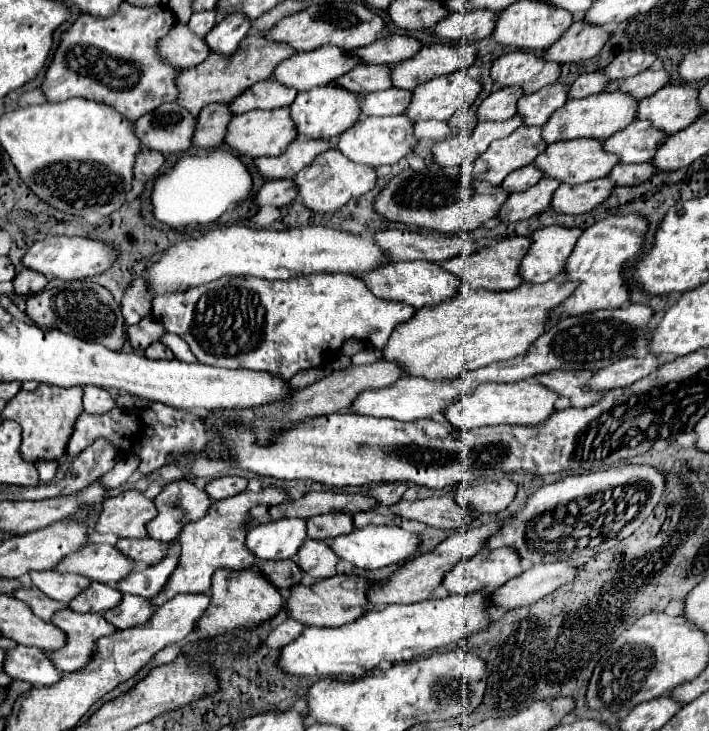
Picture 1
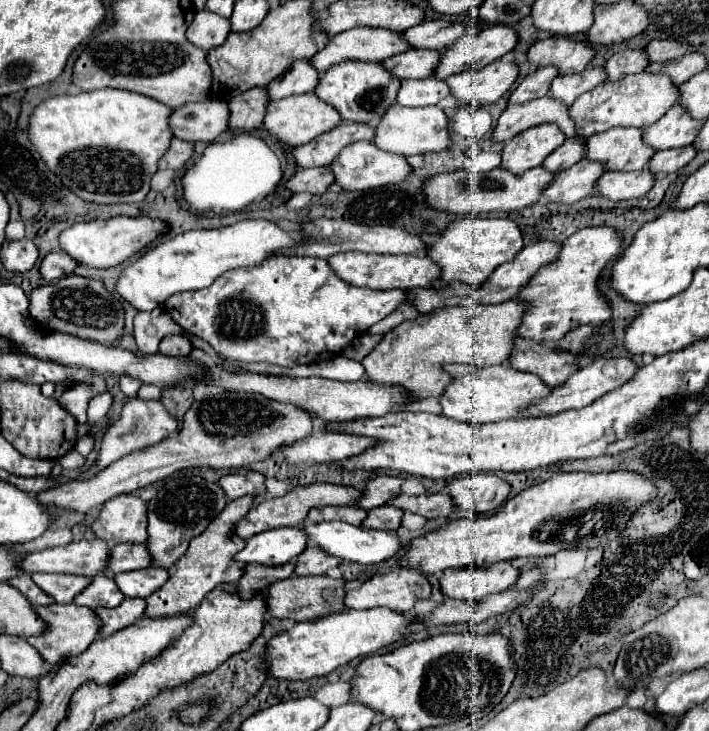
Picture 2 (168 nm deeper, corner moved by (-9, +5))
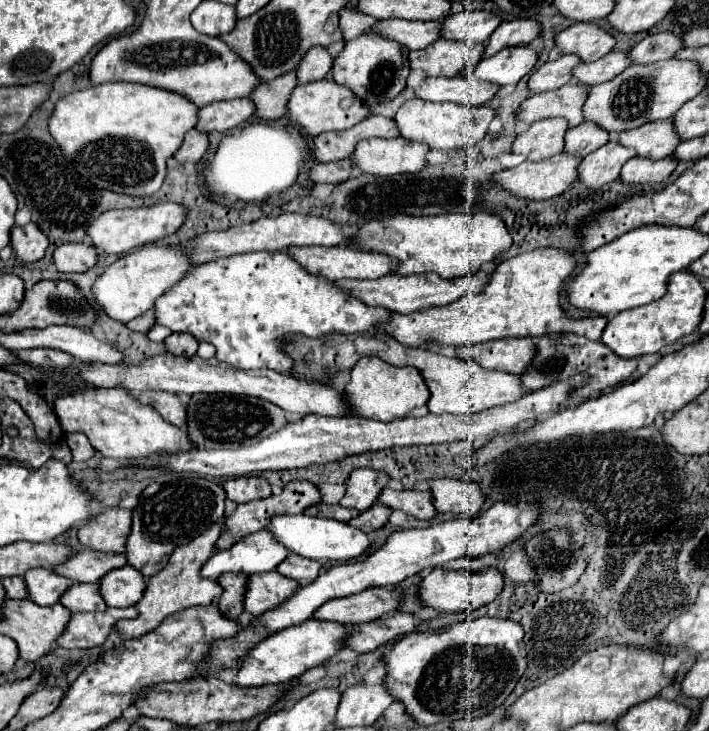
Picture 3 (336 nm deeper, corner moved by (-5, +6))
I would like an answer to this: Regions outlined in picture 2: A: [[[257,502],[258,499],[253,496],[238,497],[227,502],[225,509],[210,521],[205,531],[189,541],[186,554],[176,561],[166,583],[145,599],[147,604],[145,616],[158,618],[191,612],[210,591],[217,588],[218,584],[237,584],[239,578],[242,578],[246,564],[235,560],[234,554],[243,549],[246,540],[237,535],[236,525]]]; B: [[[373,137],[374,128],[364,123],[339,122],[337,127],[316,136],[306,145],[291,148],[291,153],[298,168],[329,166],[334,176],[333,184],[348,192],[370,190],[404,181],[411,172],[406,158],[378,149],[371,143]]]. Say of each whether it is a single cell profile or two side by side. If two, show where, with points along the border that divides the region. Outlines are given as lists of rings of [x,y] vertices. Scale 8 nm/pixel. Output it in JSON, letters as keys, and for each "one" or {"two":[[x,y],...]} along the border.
{"A":"one","B":{"two":[[370,141],[361,139],[350,142],[329,163],[329,166]]}}

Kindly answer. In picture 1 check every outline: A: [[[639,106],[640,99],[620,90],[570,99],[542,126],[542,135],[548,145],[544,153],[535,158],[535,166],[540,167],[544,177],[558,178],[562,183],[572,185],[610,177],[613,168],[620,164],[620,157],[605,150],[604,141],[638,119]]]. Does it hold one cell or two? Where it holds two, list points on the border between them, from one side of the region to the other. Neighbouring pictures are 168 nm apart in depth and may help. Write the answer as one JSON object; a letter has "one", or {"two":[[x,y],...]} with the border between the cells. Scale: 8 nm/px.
{"A":{"two":[[603,141],[596,137],[576,137],[548,144]]}}

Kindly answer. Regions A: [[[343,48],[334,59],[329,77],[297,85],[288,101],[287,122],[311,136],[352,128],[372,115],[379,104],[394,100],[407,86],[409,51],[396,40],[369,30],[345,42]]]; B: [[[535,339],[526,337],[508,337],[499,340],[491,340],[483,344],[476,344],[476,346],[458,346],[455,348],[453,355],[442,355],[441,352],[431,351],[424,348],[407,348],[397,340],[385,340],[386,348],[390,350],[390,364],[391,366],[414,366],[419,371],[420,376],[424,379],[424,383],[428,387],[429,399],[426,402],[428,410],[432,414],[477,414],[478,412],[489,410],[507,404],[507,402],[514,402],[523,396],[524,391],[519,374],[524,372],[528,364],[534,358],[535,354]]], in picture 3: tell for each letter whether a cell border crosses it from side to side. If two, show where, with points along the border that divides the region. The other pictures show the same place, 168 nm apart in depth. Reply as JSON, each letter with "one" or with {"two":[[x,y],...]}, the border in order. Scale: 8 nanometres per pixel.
{"A":{"two":[[329,76],[336,82],[346,86],[372,111]]},"B":{"two":[[453,355],[459,359],[473,360],[487,369],[500,369],[507,373],[518,375]]}}

